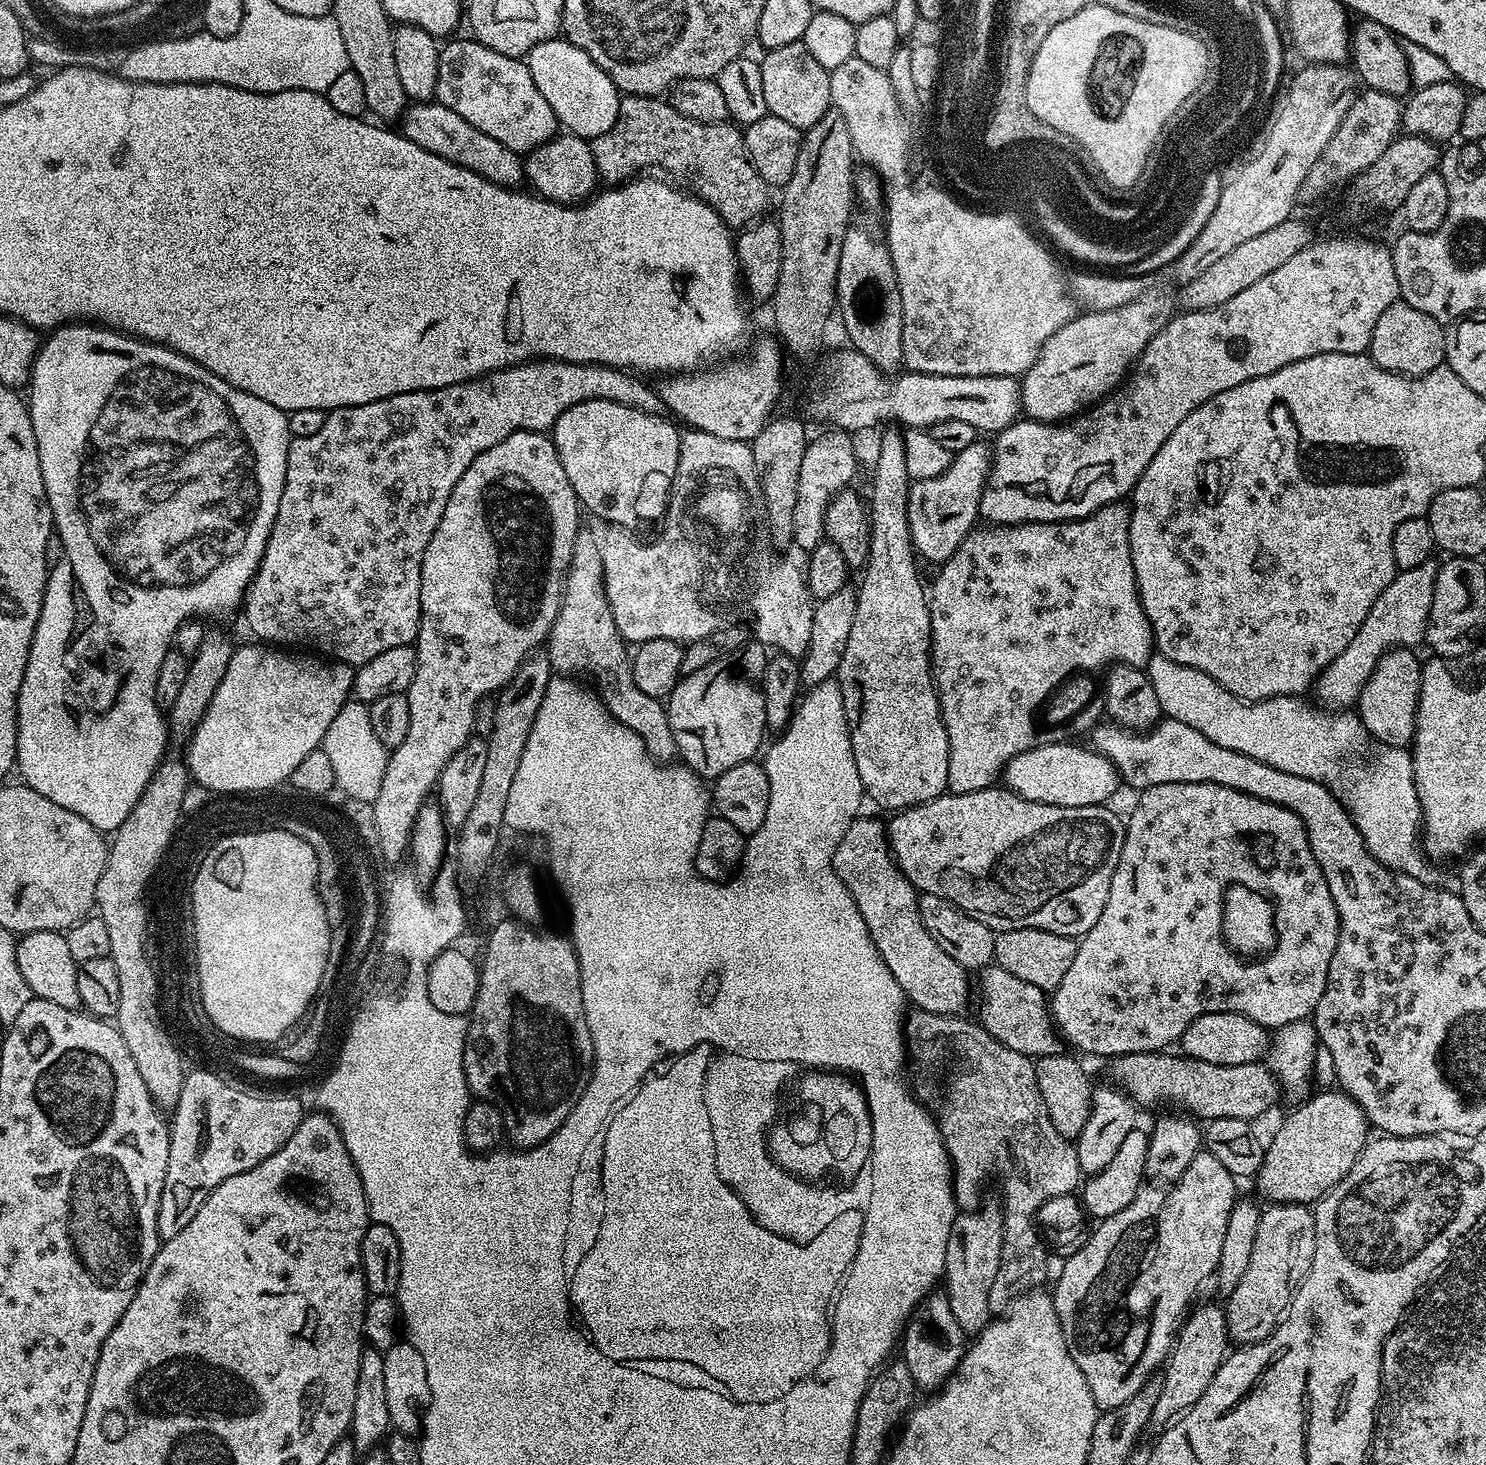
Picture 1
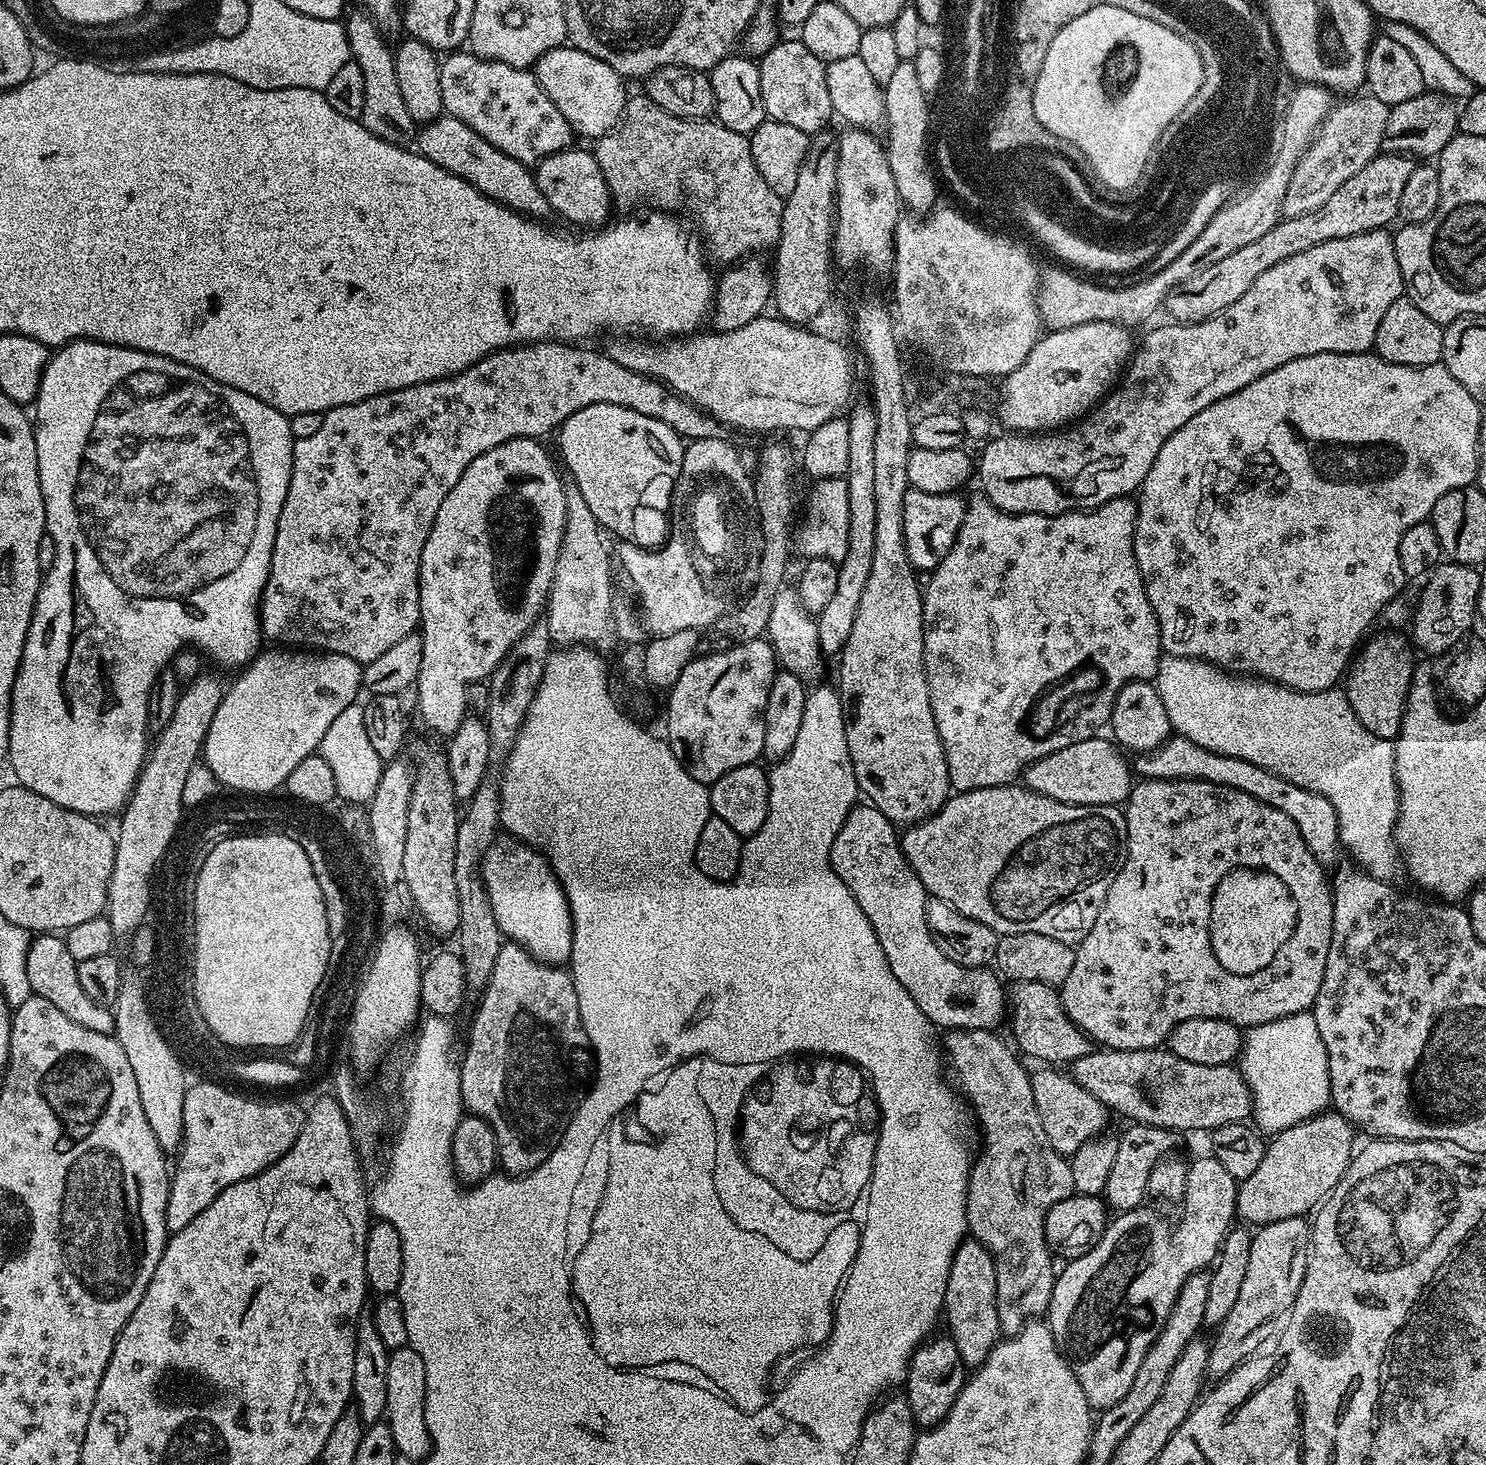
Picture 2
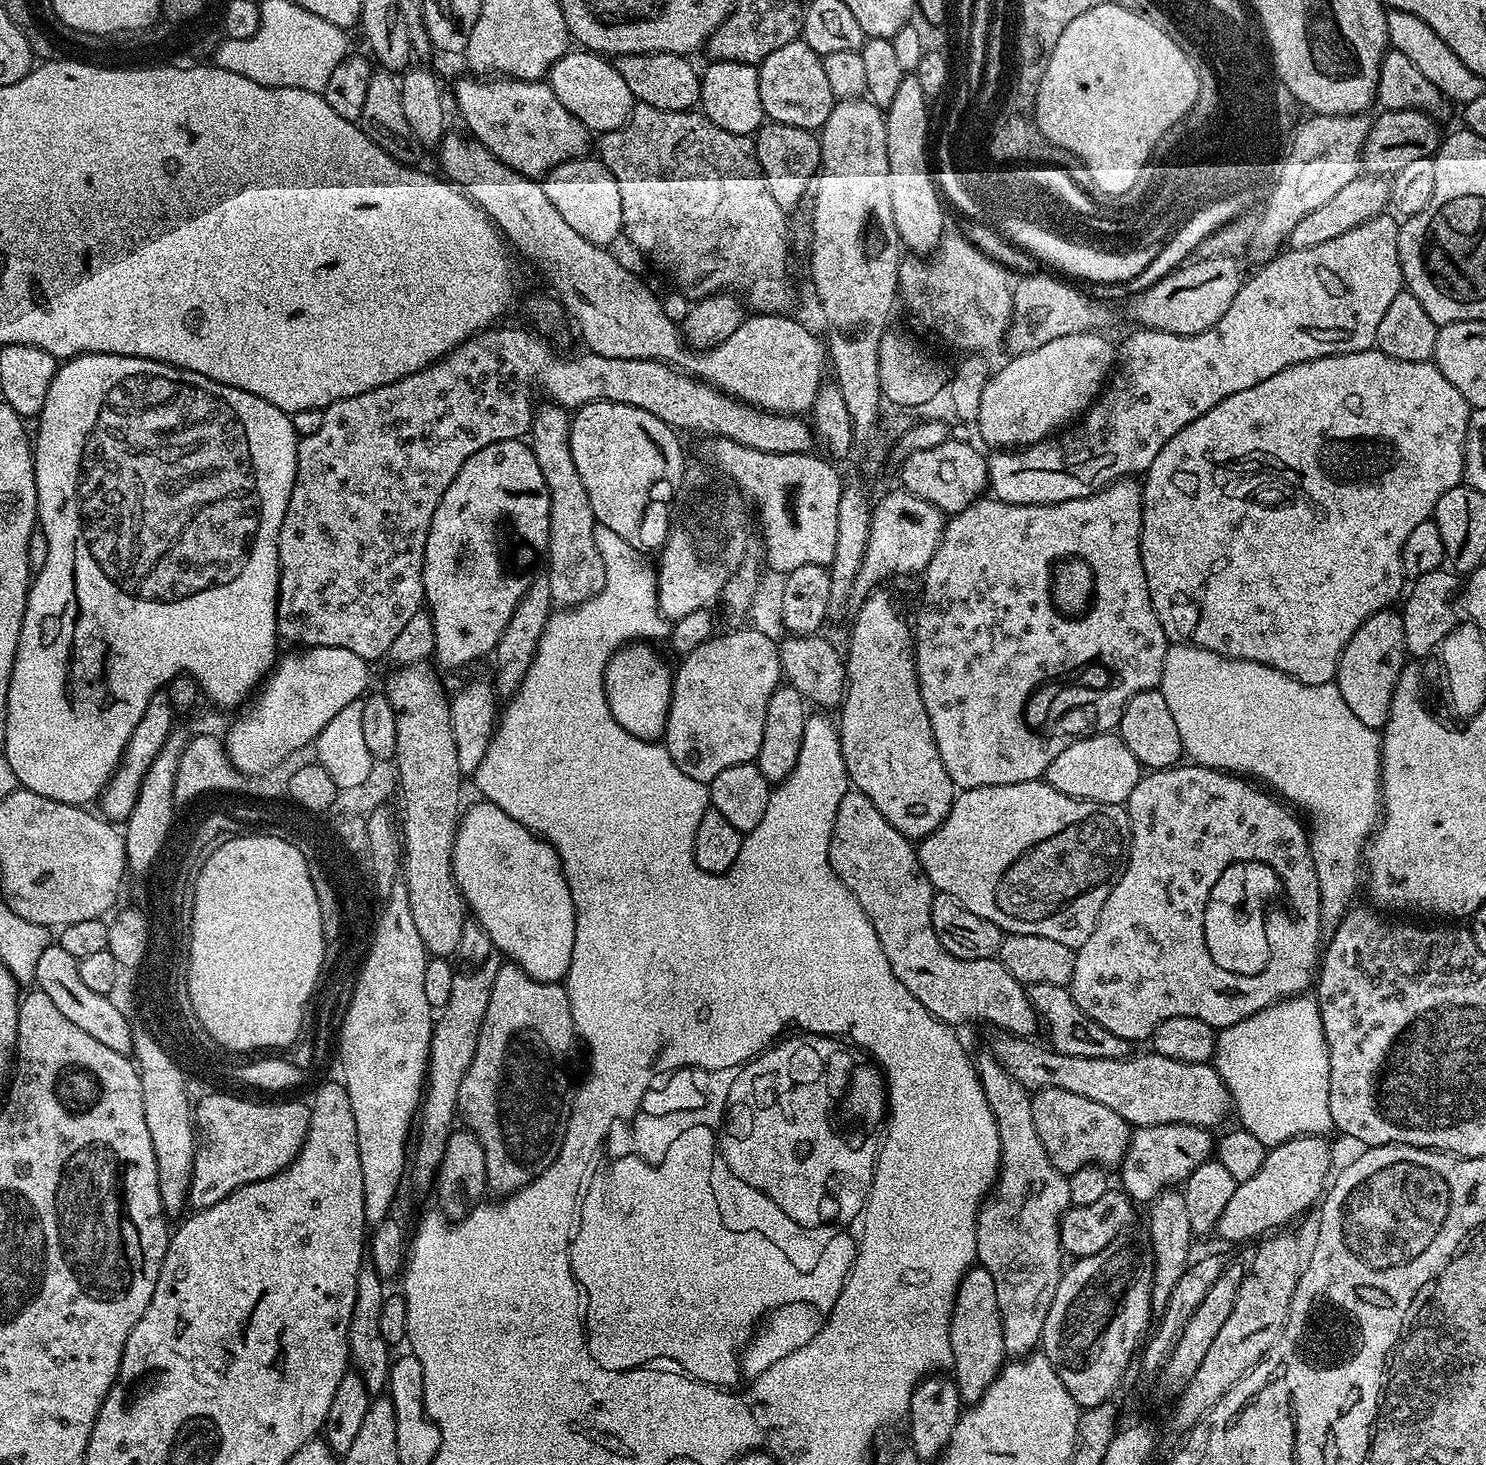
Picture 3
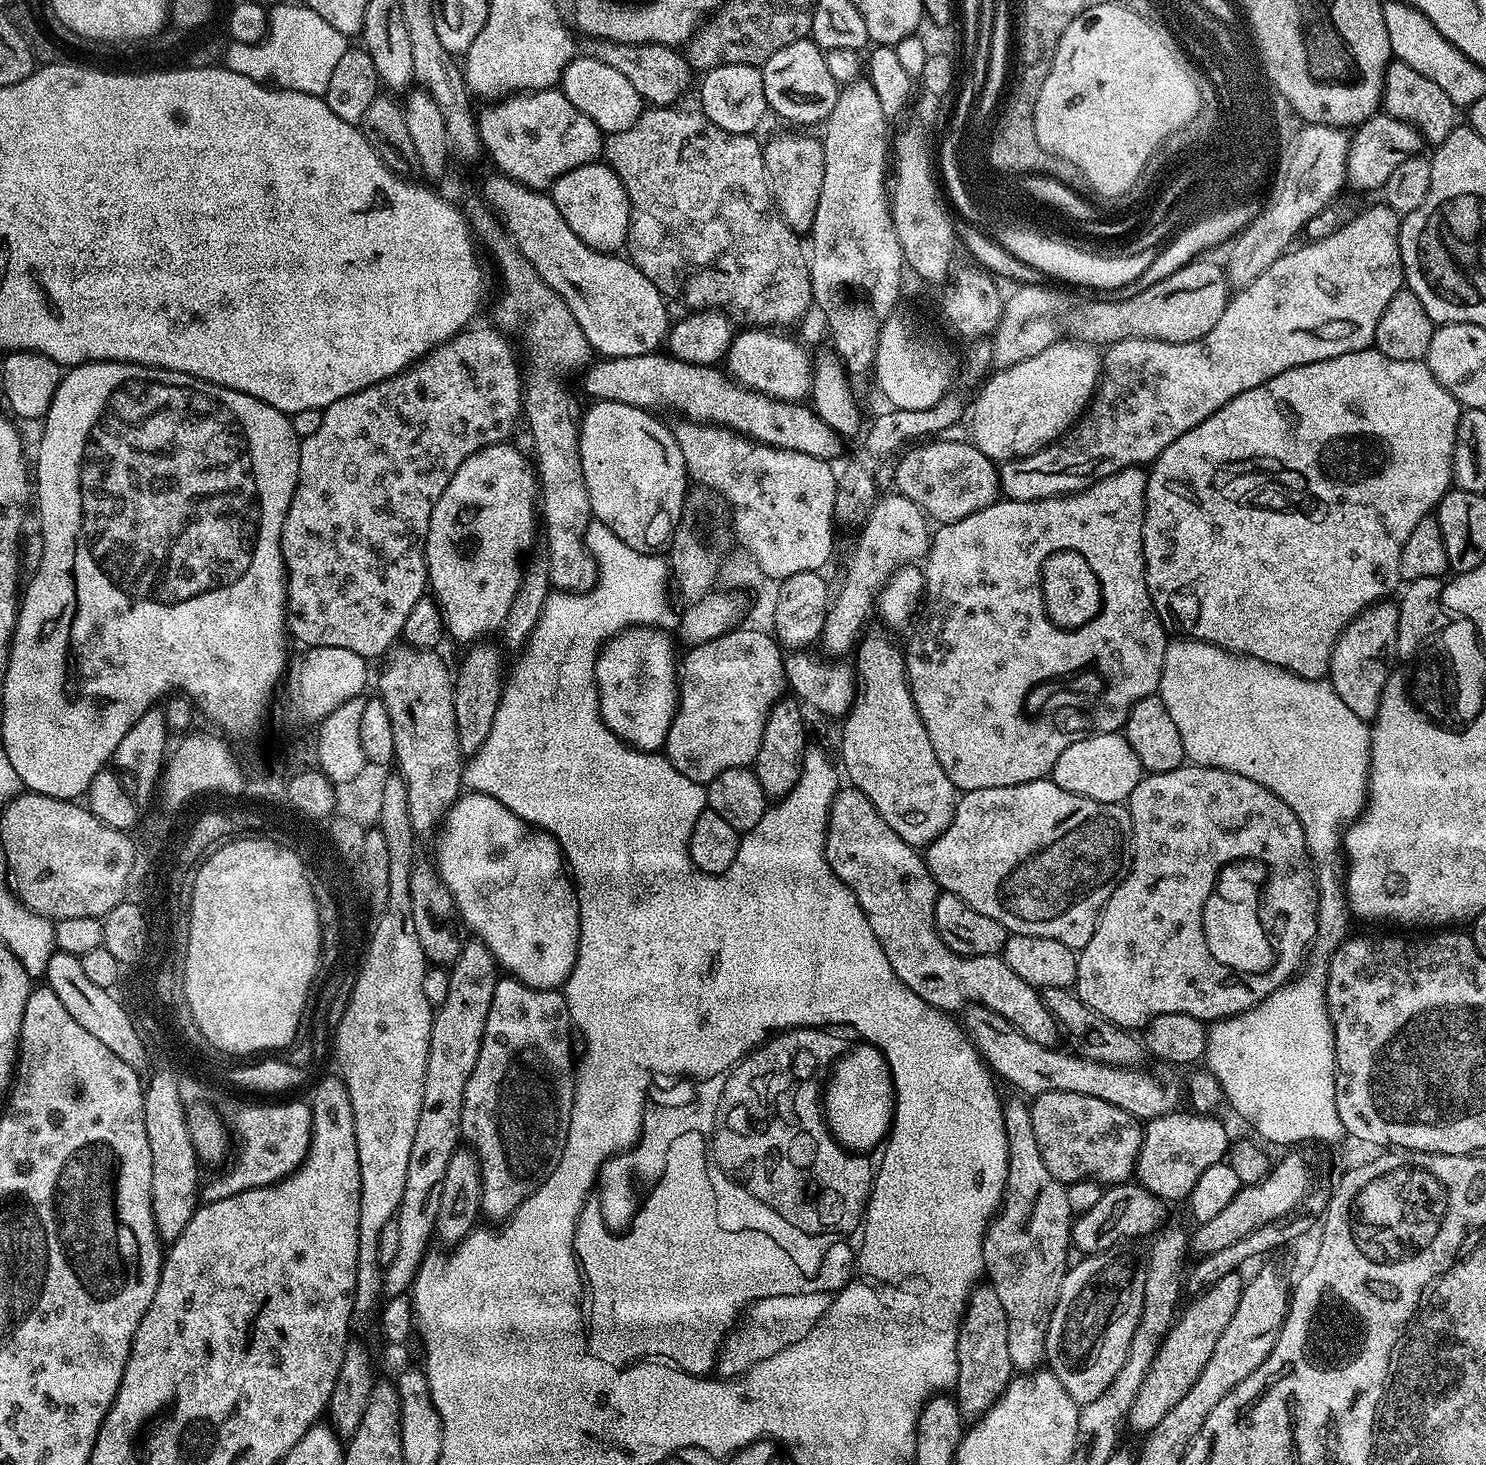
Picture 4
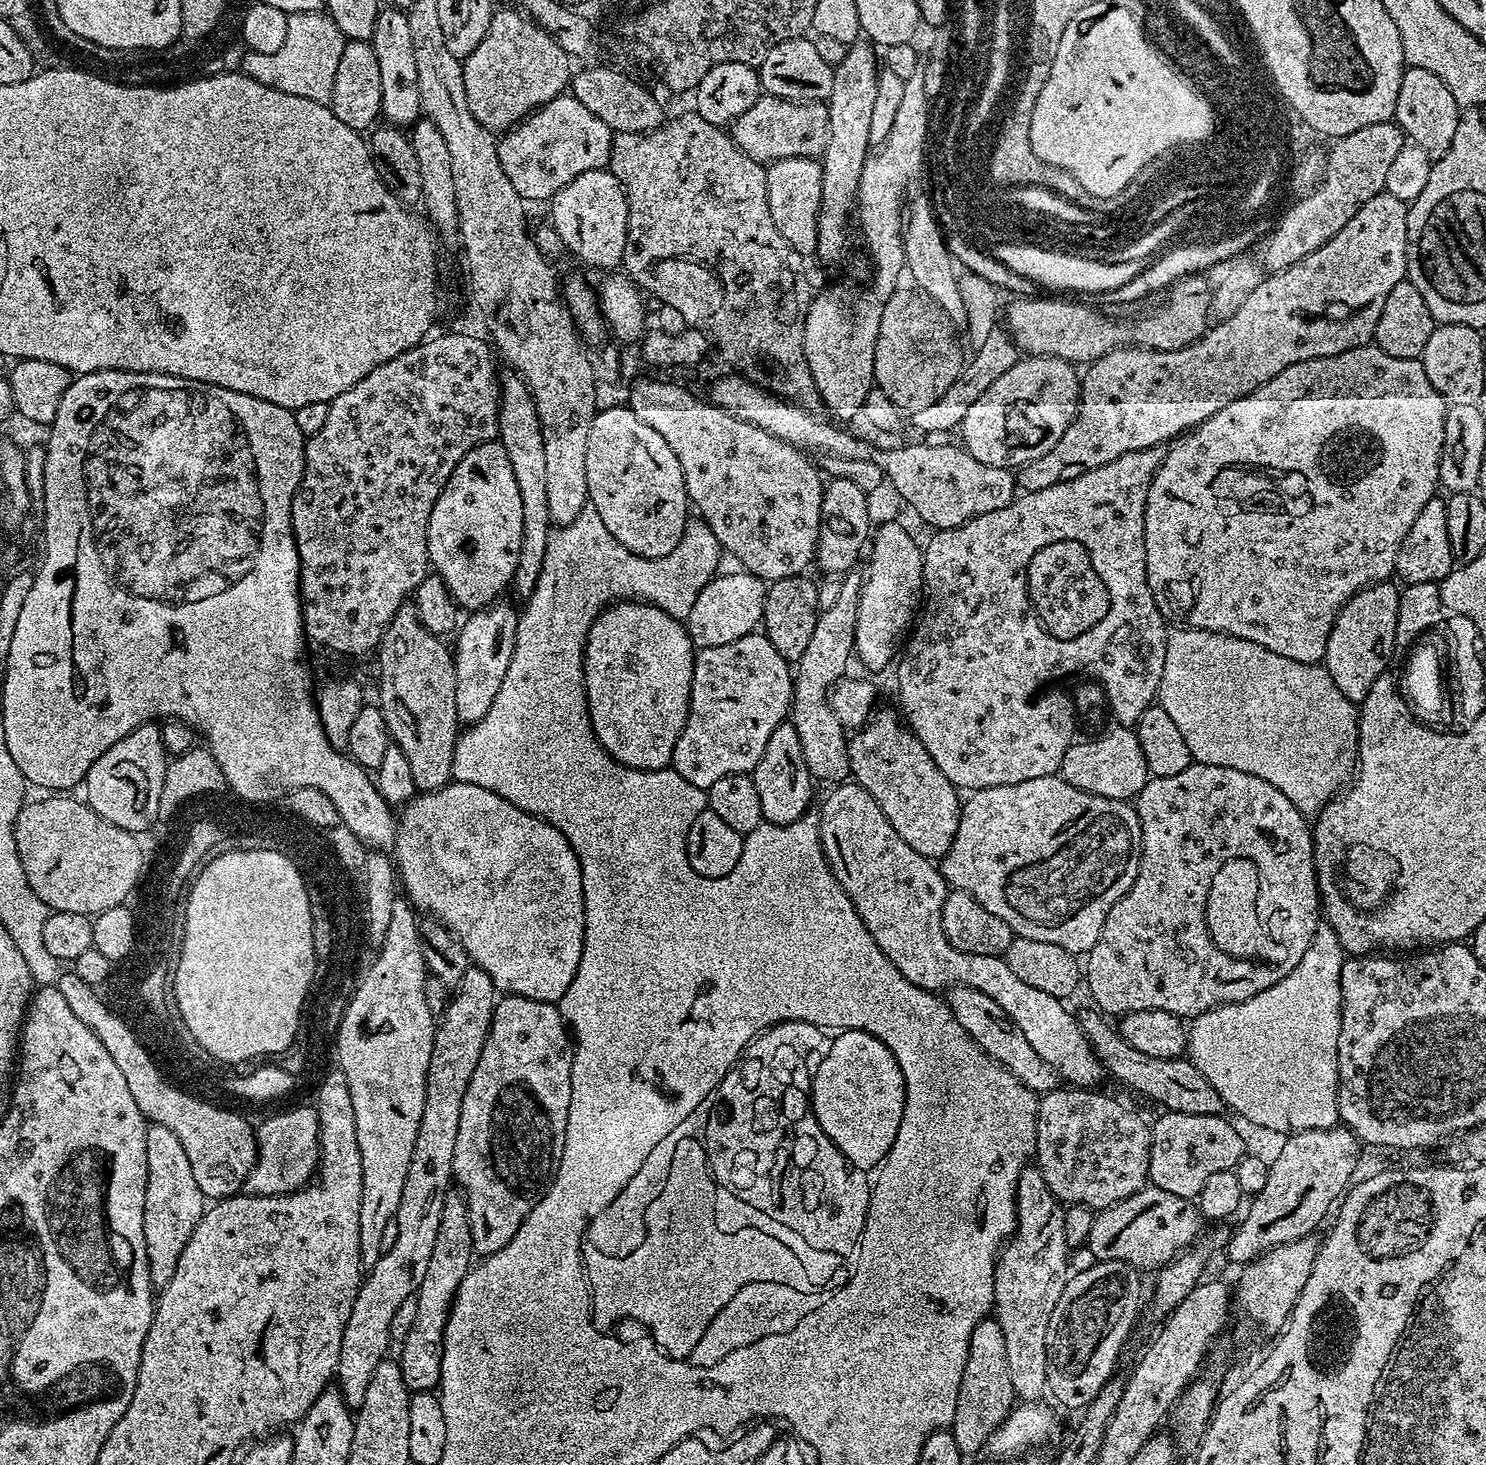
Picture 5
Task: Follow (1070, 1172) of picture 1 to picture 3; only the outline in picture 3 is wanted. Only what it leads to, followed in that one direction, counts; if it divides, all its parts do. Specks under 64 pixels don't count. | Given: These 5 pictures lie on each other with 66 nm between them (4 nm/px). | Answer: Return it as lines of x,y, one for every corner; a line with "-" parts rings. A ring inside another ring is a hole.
985,1054
981,1060
977,1059
975,1065
1000,1135
1000,1175
990,1195
981,1204
976,1219
976,1258
979,1267
985,1268
990,1278
994,1278
998,1310
1002,1314
1004,1351
1009,1357
1023,1358
1037,1351
1046,1326
1046,1314
1050,1314
1050,1302
1054,1302
1062,1275
1060,1222
1072,1204
1069,1177
1058,1171
1054,1162
1050,1162
1046,1146
1042,1146
1042,1138
1038,1138
1029,1089
1023,1088
991,1054

